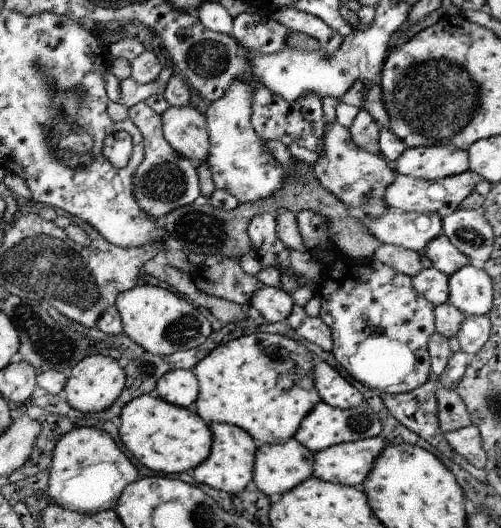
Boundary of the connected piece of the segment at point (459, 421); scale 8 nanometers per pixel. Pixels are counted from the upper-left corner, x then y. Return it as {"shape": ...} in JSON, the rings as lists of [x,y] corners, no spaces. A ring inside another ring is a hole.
{"shape":[[[440,386],[435,396],[438,400],[438,423],[444,433],[472,424],[469,411],[456,390]]]}

